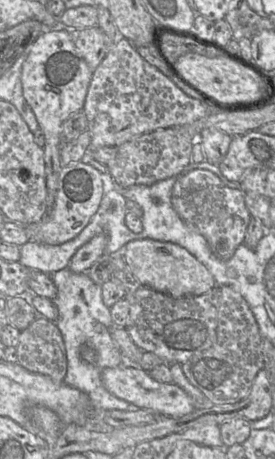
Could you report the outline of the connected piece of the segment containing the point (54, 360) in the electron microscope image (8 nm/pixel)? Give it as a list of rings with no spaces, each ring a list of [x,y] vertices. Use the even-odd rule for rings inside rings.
[[[45,317],[34,320],[20,332],[16,349],[20,366],[63,382],[67,372],[66,349],[55,322]]]

